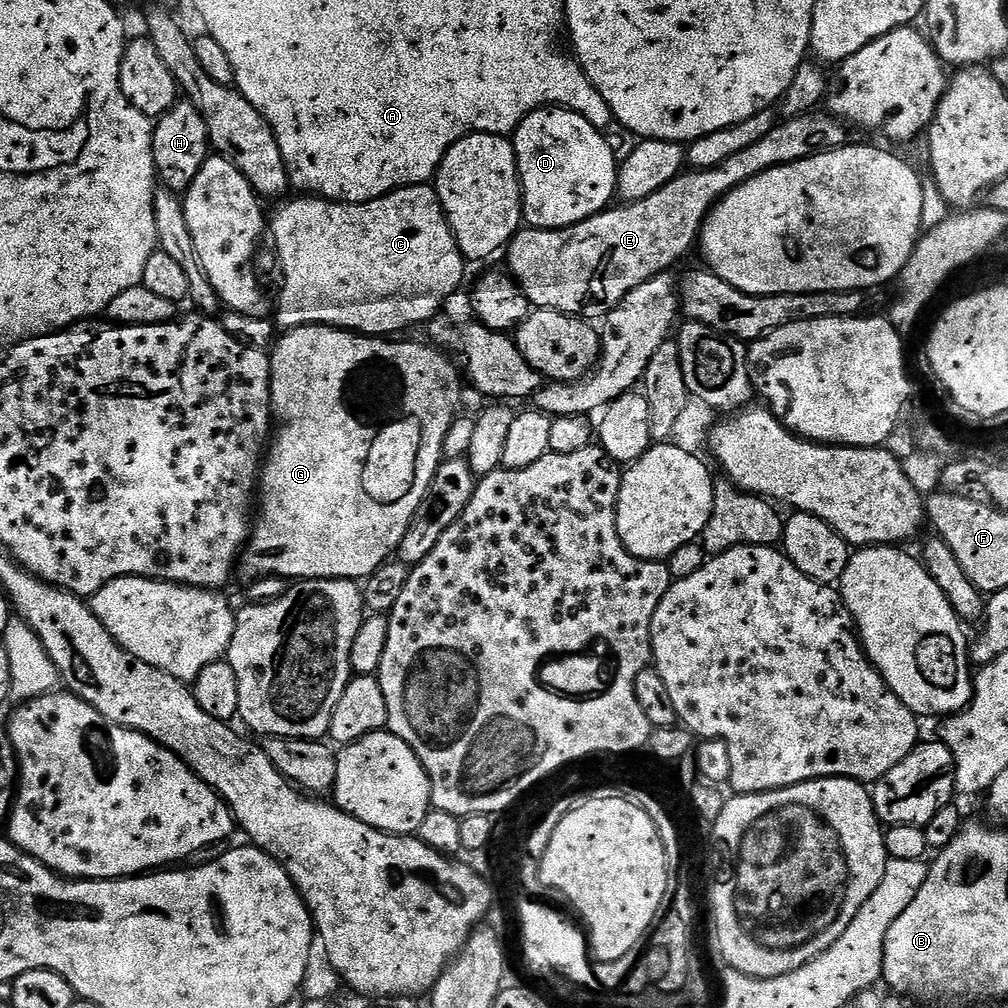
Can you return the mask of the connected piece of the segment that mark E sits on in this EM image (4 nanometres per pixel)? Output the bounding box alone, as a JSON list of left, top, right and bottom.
[506,110,850,322]

